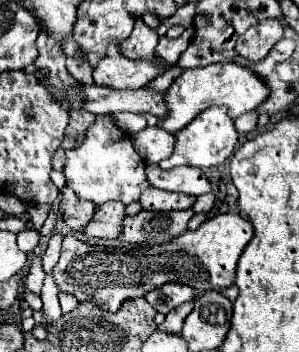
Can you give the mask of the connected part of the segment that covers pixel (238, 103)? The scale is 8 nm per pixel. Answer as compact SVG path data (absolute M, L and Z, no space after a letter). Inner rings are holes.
M217 62L217 64L209 64L205 68L185 70L167 90L169 114L167 114L167 118L159 120L159 126L175 134L179 128L185 128L197 114L201 114L209 106L225 106L229 110L229 116L237 118L241 114L255 110L267 98L269 98L267 84L253 70L249 70L237 62Z

